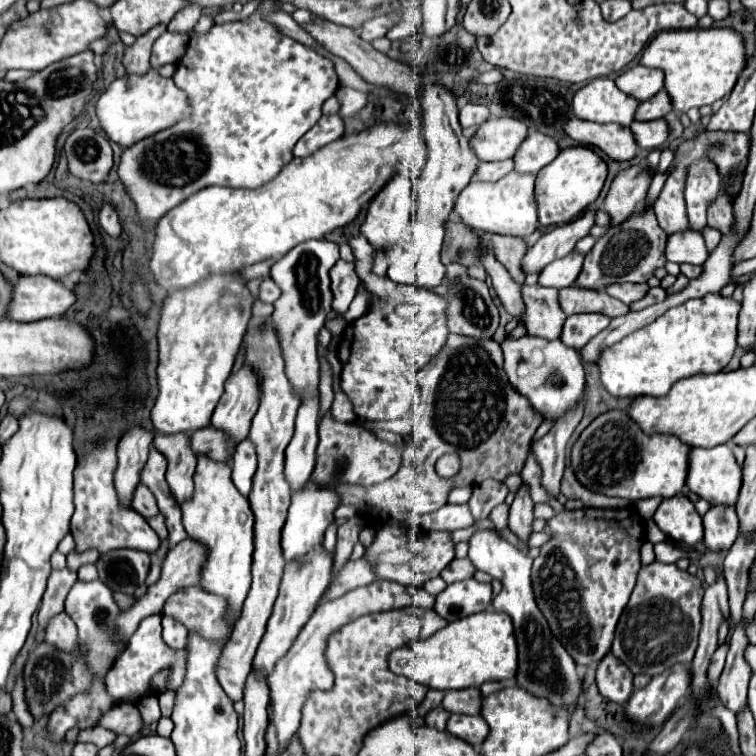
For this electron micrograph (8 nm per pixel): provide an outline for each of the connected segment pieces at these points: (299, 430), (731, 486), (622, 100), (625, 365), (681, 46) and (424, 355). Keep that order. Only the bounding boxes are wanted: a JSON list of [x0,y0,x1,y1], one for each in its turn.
[[286,399,318,491],[686,445,742,505],[572,77,638,125],[598,293,740,397],[640,29,744,113],[338,235,450,421]]

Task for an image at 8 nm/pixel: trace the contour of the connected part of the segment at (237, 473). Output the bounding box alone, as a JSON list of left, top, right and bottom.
[232,439,256,497]

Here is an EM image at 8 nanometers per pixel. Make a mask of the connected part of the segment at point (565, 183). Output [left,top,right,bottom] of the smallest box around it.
[536,145,606,227]

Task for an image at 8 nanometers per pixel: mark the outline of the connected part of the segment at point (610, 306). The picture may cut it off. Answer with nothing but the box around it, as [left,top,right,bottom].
[560,285,630,319]

